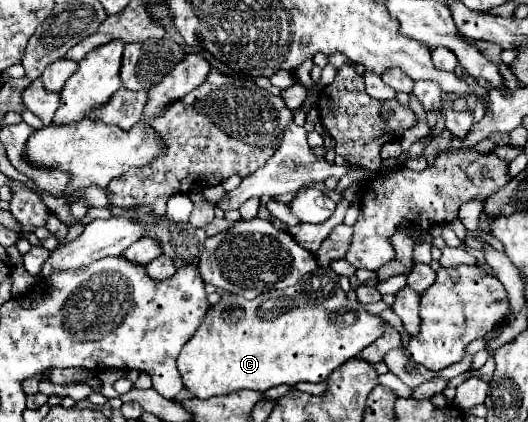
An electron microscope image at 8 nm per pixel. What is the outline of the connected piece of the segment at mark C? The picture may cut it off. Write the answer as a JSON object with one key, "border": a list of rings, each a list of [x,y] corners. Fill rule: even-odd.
{"border":[[[316,269],[316,273],[308,273],[294,287],[276,289],[252,301],[224,291],[220,293],[222,301],[210,307],[206,319],[202,321],[194,337],[184,345],[178,357],[178,371],[182,375],[184,387],[190,389],[192,395],[198,399],[228,395],[240,389],[262,393],[282,383],[290,387],[300,381],[322,383],[336,367],[356,357],[364,347],[374,343],[384,333],[384,325],[388,325],[380,315],[368,313],[358,299],[350,301],[338,283],[338,275],[332,269]]]}

